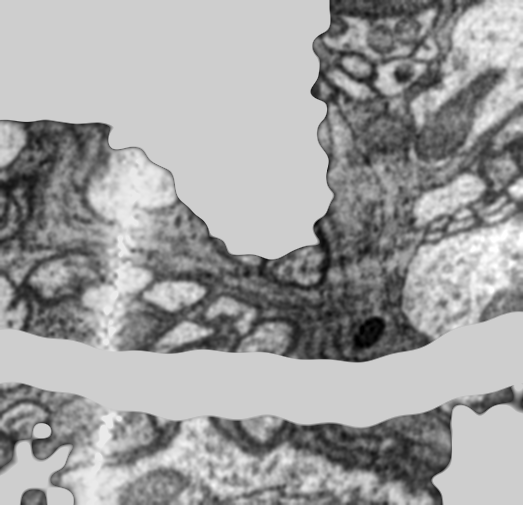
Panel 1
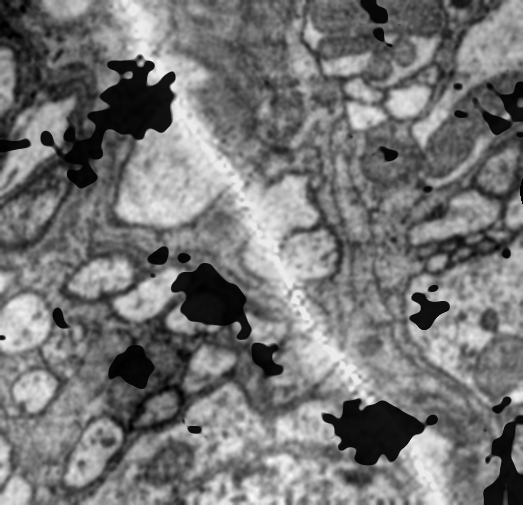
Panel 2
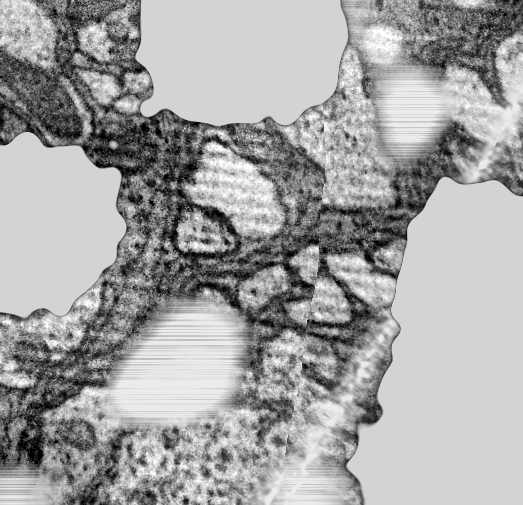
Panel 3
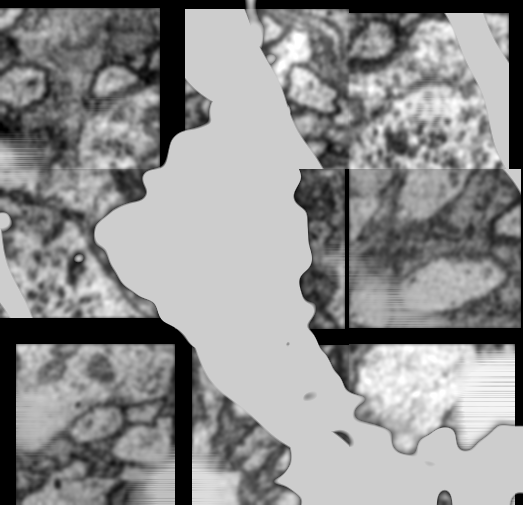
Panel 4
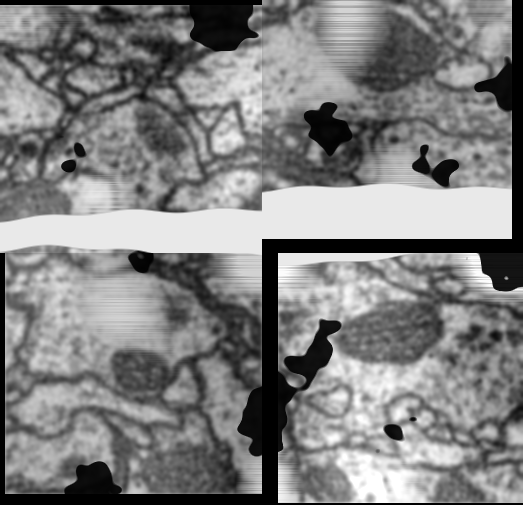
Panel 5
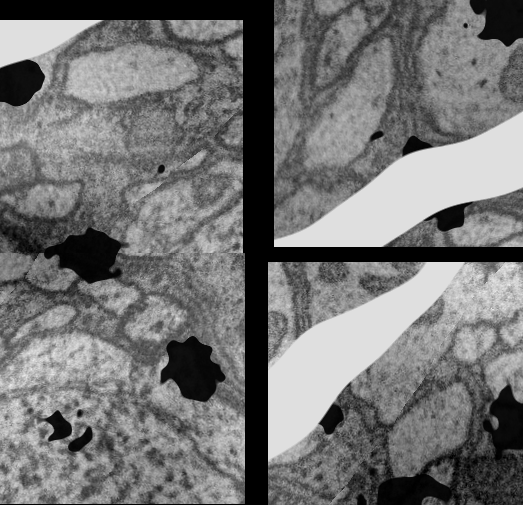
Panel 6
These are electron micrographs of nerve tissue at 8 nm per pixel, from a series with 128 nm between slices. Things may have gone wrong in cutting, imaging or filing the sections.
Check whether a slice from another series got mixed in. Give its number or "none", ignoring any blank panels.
5

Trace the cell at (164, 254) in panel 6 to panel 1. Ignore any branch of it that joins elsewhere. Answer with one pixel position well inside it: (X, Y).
(302, 261)

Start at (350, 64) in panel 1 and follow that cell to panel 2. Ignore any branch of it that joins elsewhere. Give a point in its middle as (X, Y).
(355, 88)

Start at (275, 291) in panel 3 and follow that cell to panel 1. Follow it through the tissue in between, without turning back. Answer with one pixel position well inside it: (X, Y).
(243, 315)

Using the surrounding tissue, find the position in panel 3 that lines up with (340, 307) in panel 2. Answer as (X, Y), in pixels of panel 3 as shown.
(182, 290)

